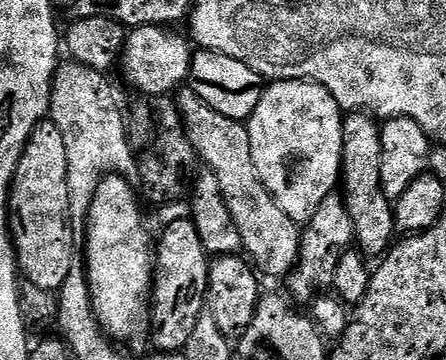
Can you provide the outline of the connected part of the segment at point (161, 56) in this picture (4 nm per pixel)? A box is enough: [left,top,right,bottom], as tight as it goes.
[121,26,192,100]

